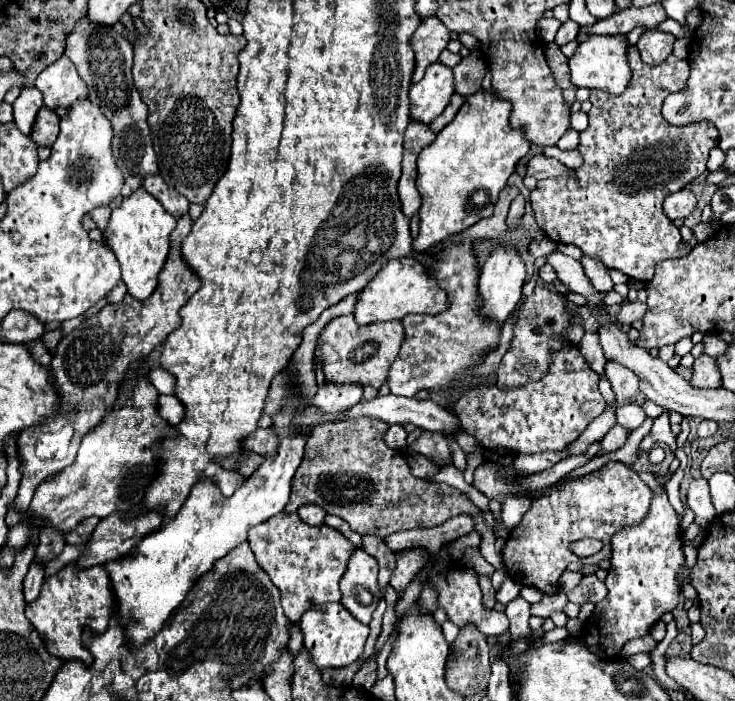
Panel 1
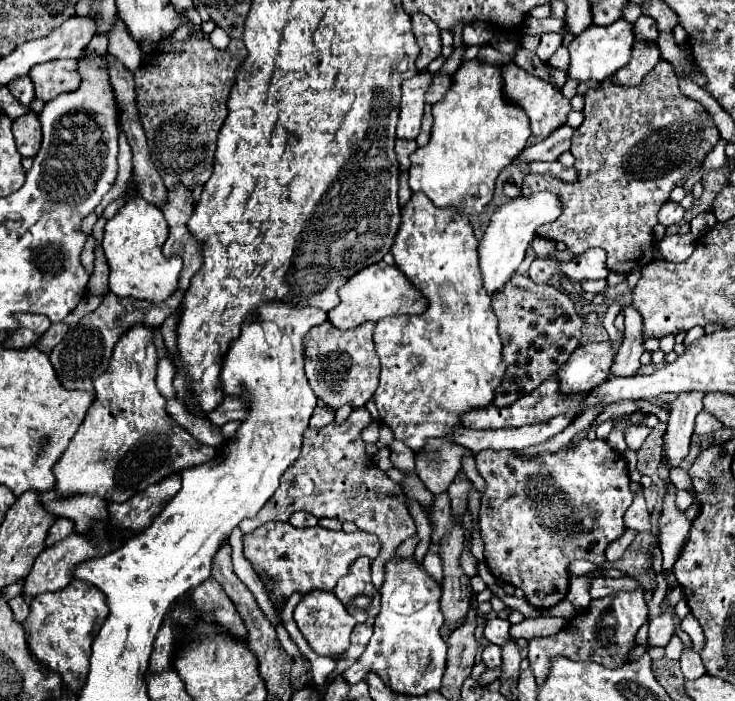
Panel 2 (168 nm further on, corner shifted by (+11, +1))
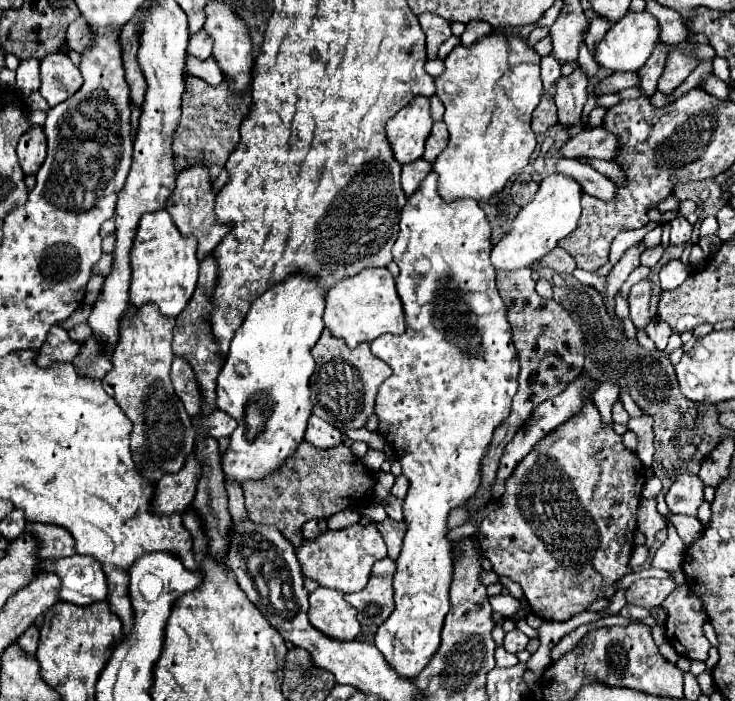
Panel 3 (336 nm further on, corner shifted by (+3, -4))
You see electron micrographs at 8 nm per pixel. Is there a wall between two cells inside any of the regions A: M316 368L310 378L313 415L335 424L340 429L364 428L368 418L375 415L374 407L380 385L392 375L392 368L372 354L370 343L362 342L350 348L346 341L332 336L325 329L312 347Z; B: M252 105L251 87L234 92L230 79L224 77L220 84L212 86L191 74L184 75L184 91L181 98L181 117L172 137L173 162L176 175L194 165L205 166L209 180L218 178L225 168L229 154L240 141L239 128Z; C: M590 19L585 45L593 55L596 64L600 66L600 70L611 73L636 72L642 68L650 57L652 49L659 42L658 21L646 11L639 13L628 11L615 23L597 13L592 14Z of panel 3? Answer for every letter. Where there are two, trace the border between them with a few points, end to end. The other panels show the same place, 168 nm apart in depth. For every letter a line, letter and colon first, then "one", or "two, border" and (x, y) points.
A: one
B: one
C: two, border (613, 23), (592, 47), (592, 52)

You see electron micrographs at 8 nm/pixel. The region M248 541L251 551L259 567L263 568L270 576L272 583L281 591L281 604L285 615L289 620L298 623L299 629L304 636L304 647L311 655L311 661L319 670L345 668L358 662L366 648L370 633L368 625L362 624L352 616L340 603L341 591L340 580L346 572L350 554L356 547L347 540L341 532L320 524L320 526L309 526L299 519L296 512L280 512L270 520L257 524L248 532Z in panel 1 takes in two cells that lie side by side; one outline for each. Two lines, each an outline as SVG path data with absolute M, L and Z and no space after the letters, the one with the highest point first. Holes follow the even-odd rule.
M283 511L252 528L248 541L259 567L281 591L284 613L292 622L299 623L305 612L319 604L340 602L340 580L346 572L350 554L356 550L341 532L324 523L309 526L296 512Z
M340 602L319 604L311 608L301 616L298 627L304 636L304 647L319 671L345 668L353 662L358 662L363 648L368 646L369 626L354 618Z

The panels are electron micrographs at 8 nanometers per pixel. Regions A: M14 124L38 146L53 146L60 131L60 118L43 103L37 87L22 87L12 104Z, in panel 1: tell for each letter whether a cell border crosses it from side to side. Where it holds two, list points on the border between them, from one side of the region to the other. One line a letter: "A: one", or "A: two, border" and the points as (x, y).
A: two, border (43, 104), (32, 123), (30, 135)

